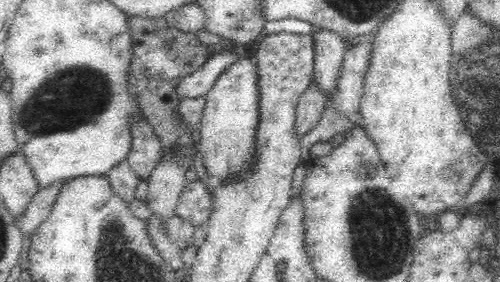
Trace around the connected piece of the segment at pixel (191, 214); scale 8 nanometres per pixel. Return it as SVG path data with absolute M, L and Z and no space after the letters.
M199 179L186 182L175 212L194 227L205 227L213 210L212 195Z

